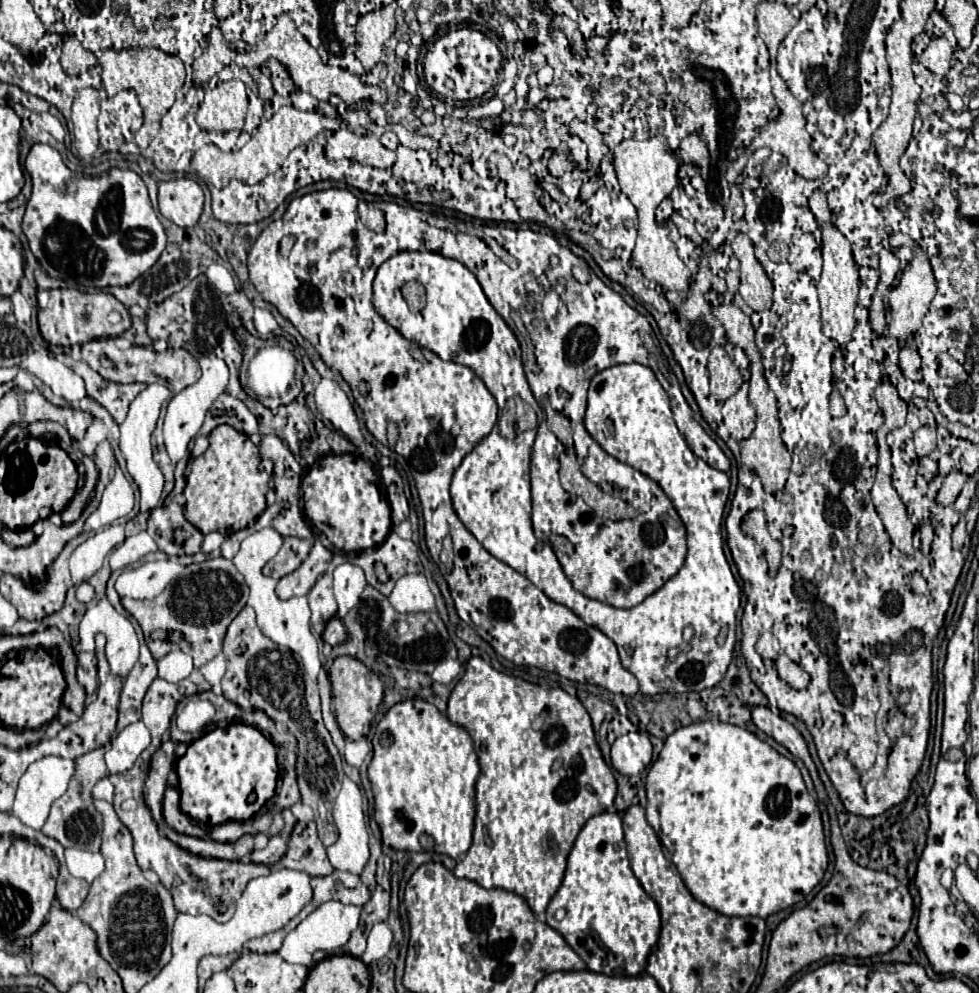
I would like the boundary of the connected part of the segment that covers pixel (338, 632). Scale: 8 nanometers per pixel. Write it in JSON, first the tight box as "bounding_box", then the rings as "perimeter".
{"bounding_box":[322,617,346,645],"perimeter":[[[332,617],[328,623],[326,623],[326,629],[322,633],[322,639],[330,645],[340,645],[344,639],[346,639],[346,629],[342,625],[342,621],[338,617]]]}

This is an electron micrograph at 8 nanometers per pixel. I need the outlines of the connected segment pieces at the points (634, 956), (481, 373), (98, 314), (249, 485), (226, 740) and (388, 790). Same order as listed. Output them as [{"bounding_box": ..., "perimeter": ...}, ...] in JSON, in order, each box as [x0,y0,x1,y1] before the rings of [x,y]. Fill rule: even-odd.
[{"bounding_box":[546,813,660,977],"perimeter":[[[598,813],[588,819],[588,823],[578,833],[576,843],[568,855],[568,867],[562,885],[546,909],[546,923],[568,941],[568,945],[584,959],[586,967],[594,973],[634,977],[644,971],[648,953],[652,953],[652,947],[660,933],[660,911],[656,901],[642,889],[640,881],[630,869],[626,841],[622,833],[622,819],[618,813]]]},{"bounding_box":[374,251,530,393],"perimeter":[[[402,251],[378,267],[374,279],[374,307],[384,321],[406,339],[434,351],[444,361],[470,367],[490,393],[496,393],[494,389],[530,389],[516,335],[490,305],[478,279],[462,263],[430,251]],[[410,279],[420,281],[428,295],[426,309],[418,313],[408,309],[400,293],[400,287]]]},{"bounding_box":[36,289,132,345],"perimeter":[[[42,289],[36,293],[38,299],[38,325],[42,337],[52,345],[84,345],[92,339],[102,337],[118,337],[122,335],[130,325],[132,317],[128,309],[110,293],[98,291],[98,293],[82,293],[78,289]],[[110,311],[118,311],[122,315],[122,321],[118,325],[112,325],[106,317]]]},{"bounding_box":[184,425,270,535],"perimeter":[[[218,425],[208,435],[208,441],[208,449],[192,461],[190,475],[186,479],[184,513],[186,519],[204,535],[210,531],[230,535],[252,525],[266,509],[270,477],[258,469],[260,451],[248,435],[232,429],[230,425]]]},{"bounding_box":[176,723,278,825],"perimeter":[[[232,723],[226,727],[216,727],[196,741],[192,741],[184,753],[184,757],[176,763],[178,787],[180,787],[180,809],[188,813],[192,819],[204,825],[220,825],[226,821],[246,821],[256,815],[264,803],[274,795],[276,779],[278,779],[278,763],[276,763],[276,747],[252,725]],[[256,795],[256,801],[250,803],[248,797]]]},{"bounding_box":[368,699,480,859],"perimeter":[[[406,699],[386,711],[372,737],[374,757],[368,765],[368,779],[374,793],[374,819],[382,831],[382,843],[400,851],[434,851],[460,859],[472,843],[474,785],[480,775],[472,737],[460,725],[448,721],[436,705],[424,699]]]}]

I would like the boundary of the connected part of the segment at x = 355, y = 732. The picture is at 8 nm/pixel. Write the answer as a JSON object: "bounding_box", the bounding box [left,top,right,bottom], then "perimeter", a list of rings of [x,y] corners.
{"bounding_box":[328,657,382,741],"perimeter":[[[336,657],[328,671],[328,677],[332,683],[336,721],[348,739],[358,741],[360,737],[364,737],[370,731],[370,723],[382,701],[382,681],[376,673],[372,673],[368,667],[364,667],[354,657]]]}

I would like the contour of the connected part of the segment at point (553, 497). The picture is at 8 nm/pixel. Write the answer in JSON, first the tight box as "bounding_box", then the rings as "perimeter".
{"bounding_box":[530,461,686,609],"perimeter":[[[552,461],[544,465],[544,479],[532,481],[530,477],[532,526],[536,535],[540,539],[546,539],[550,547],[574,545],[574,551],[560,555],[564,559],[560,559],[560,565],[576,591],[590,599],[628,609],[642,603],[648,595],[658,591],[670,577],[680,571],[686,557],[686,529],[674,505],[658,483],[654,483],[652,499],[652,479],[638,469],[622,463],[622,473],[616,475],[618,481],[614,479],[598,487],[602,491],[616,493],[636,511],[636,517],[612,521],[598,517],[582,499],[574,499],[574,495],[568,497],[568,491],[562,489],[560,479],[556,477],[556,463],[554,475],[550,471],[550,463]]]}

